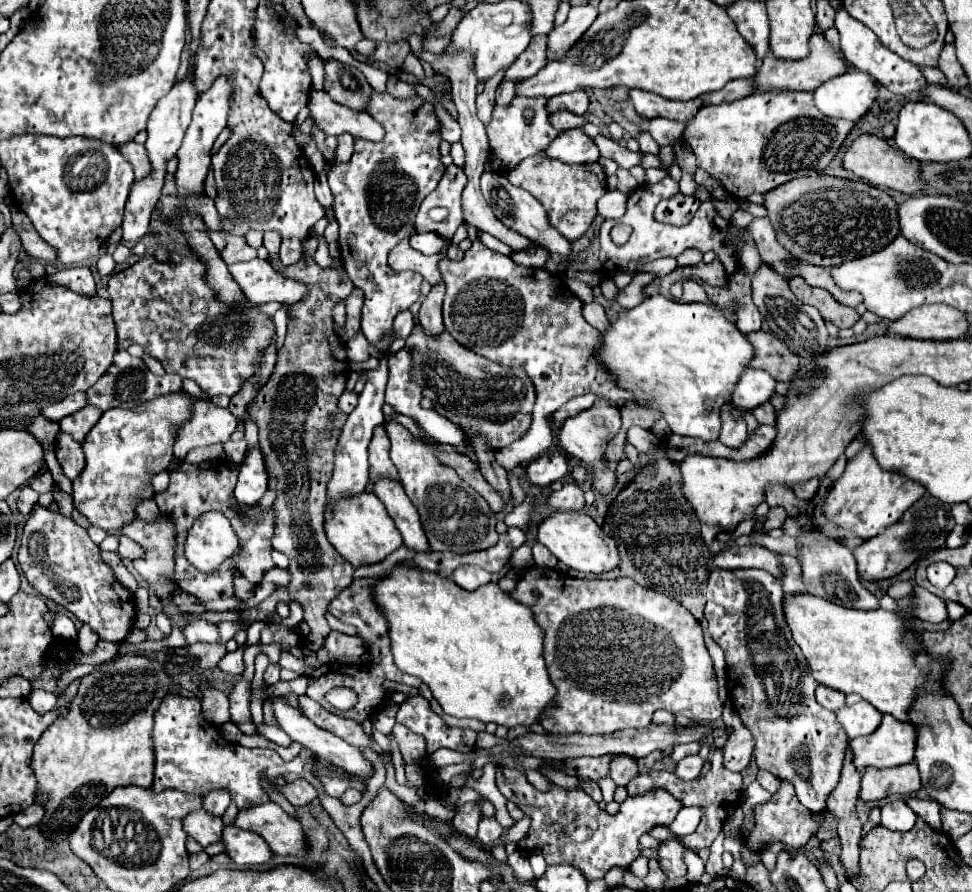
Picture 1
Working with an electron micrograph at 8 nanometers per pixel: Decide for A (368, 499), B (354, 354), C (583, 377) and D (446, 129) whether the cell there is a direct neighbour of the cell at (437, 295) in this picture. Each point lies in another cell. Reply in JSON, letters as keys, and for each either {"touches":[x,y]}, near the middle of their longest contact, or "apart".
{"A":"apart","B":"apart","C":{"touches":[442,304]},"D":"apart"}

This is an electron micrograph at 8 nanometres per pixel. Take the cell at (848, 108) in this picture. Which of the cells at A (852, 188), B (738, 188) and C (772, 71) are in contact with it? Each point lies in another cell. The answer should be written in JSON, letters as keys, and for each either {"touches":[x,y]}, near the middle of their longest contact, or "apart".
{"A":"apart","B":{"touches":[827,115]},"C":{"touches":[829,79]}}

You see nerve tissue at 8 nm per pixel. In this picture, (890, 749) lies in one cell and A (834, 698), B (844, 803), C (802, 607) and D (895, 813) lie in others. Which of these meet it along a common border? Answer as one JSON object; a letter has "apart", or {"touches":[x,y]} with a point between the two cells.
{"A":"apart","B":{"touches":[853,763]},"C":{"touches":[895,717]},"D":"apart"}

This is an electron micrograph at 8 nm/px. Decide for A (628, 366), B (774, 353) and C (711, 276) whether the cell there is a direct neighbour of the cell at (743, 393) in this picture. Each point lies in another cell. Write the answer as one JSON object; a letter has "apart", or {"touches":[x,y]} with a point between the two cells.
{"A":{"touches":[735,382]},"B":{"touches":[763,370]},"C":"apart"}

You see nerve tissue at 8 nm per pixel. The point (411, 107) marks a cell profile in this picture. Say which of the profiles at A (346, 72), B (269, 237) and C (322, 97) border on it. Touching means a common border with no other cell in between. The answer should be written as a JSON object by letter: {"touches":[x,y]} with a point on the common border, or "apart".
{"A":{"touches":[368,100]},"B":{"touches":[349,278]},"C":{"touches":[379,124]}}

